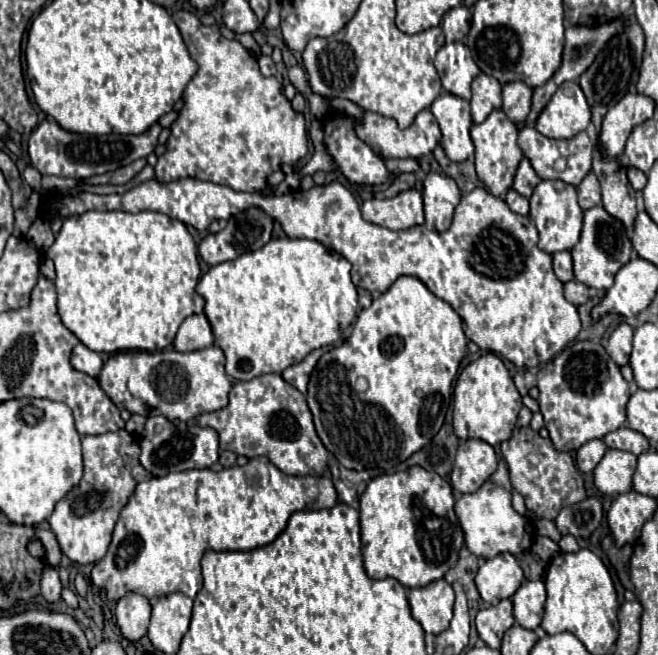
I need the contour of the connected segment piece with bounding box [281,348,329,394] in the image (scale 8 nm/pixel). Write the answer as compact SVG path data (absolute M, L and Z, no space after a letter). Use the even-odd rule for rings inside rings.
M329 348L313 350L313 352L307 354L299 364L293 364L293 366L289 366L287 370L283 370L281 376L283 376L289 384L293 384L299 392L305 394L305 390L307 390L307 382L309 382L310 374L313 372L313 366L315 366L315 362L321 358L321 354L323 354L325 350L329 350Z

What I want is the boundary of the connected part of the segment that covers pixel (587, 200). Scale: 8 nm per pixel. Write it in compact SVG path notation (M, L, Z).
M589 172L583 178L583 182L577 186L577 194L579 194L579 206L583 210L589 210L589 208L601 204L601 188L599 188L599 180L593 172Z

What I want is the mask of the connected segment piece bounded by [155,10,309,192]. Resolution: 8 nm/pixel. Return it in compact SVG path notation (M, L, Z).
M187 10L175 12L173 20L183 34L191 58L199 64L199 70L183 92L183 108L179 110L177 120L171 124L167 150L157 158L157 182L165 184L191 176L197 180L229 186L237 192L263 192L267 188L267 176L271 172L279 170L281 164L295 164L307 154L309 142L303 114L291 108L291 102L285 98L275 76L265 78L259 72L257 60L239 40L223 38L219 26L203 26L197 16Z

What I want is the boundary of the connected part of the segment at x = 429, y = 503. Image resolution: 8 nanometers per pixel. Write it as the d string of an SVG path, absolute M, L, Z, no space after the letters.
M421 466L395 474L379 474L359 496L361 550L369 578L395 578L407 588L421 588L445 576L457 564L463 530L453 512L451 486Z

